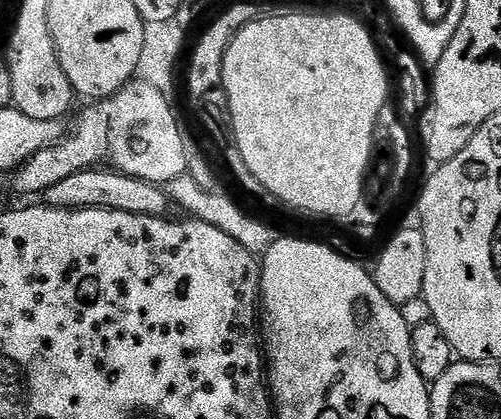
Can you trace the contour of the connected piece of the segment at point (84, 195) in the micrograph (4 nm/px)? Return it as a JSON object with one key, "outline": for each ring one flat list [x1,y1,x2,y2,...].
{"outline":[[105,168,87,169,74,172,56,186,43,193,44,203,53,208,103,208,121,210,123,213,135,213,142,216,162,216,171,207,168,193,158,185,133,178,118,170,105,171]]}

